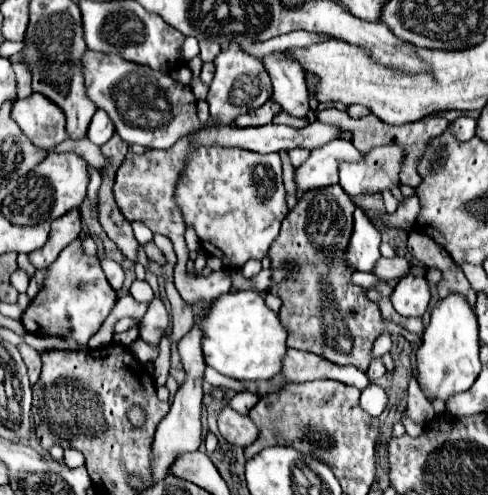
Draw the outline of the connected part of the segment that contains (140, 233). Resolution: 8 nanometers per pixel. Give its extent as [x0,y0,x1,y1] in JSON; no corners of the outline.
[131,222,153,244]

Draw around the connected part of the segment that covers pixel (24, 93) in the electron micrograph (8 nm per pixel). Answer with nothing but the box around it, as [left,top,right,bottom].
[13,64,31,98]

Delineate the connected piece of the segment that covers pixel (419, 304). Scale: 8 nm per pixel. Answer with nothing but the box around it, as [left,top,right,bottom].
[391,276,429,318]

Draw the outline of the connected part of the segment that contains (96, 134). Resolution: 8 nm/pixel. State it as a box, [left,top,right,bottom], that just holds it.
[87,110,115,146]

